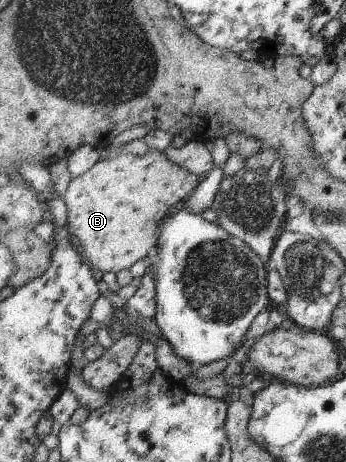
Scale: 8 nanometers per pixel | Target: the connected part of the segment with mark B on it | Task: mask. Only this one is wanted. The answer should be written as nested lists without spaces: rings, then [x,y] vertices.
[[[151,150],[147,155],[119,153],[99,162],[85,175],[74,178],[65,200],[70,213],[69,223],[74,239],[98,272],[117,272],[133,267],[137,261],[150,257],[151,251],[160,243],[160,233],[164,220],[171,215],[171,209],[187,200],[202,182],[203,178],[188,168],[177,165],[161,150]]]

